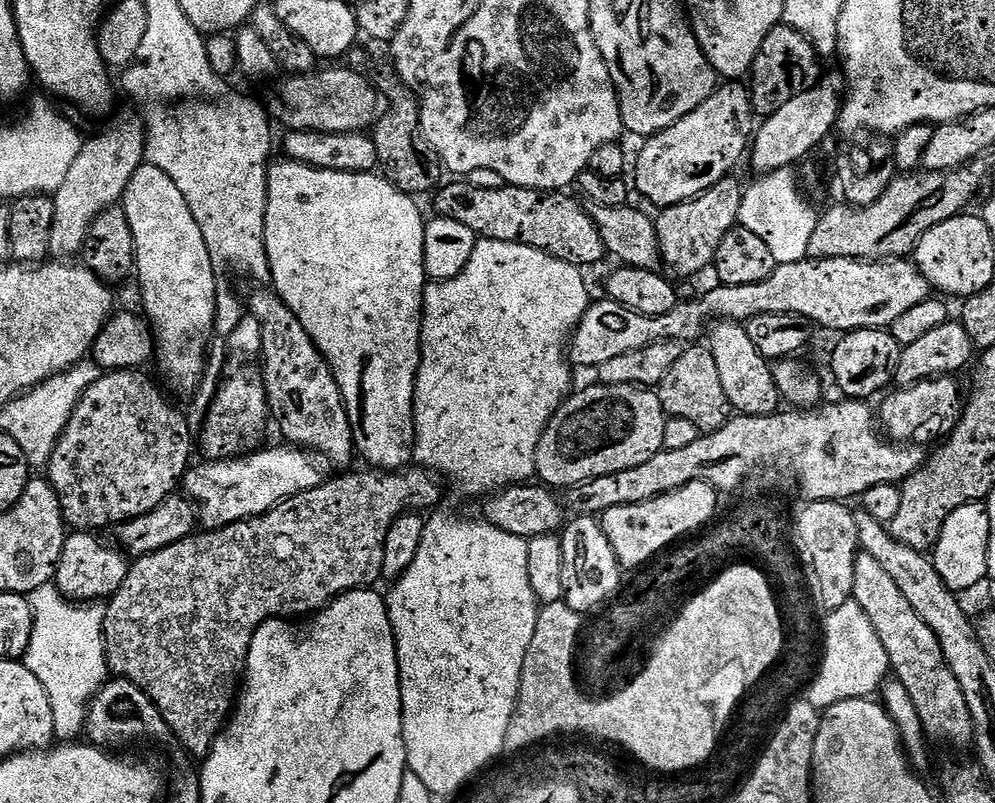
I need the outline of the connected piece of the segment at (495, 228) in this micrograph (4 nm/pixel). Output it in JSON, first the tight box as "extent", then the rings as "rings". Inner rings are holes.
{"extent":[435,180,605,266],"rings":[[[464,180],[452,183],[456,184],[446,184],[437,193],[435,213],[469,227],[479,239],[518,242],[577,266],[596,264],[600,259],[605,259],[602,234],[598,232],[598,226],[592,221],[587,207],[575,195],[568,196],[572,194],[563,191],[535,192],[529,188],[511,186],[482,189]]]}

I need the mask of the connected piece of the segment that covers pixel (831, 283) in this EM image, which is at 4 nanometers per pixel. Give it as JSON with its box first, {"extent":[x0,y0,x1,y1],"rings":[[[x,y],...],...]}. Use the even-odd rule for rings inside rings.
{"extent":[570,258,930,370],"rings":[[[809,258],[781,264],[762,282],[754,282],[750,286],[716,286],[713,292],[708,292],[697,304],[681,303],[675,311],[665,316],[643,316],[618,302],[607,298],[593,303],[589,307],[584,321],[570,341],[570,360],[577,369],[592,368],[599,370],[606,362],[619,358],[622,354],[630,354],[636,350],[642,350],[651,344],[663,344],[665,342],[700,342],[704,331],[717,322],[749,322],[760,315],[790,315],[801,316],[810,319],[821,329],[833,328],[836,334],[857,332],[863,328],[891,329],[898,318],[902,318],[908,310],[918,306],[923,300],[929,299],[930,285],[928,279],[920,272],[915,263],[908,258],[894,260],[882,260],[873,262],[870,260],[851,260],[850,258],[826,258],[818,260]]]}

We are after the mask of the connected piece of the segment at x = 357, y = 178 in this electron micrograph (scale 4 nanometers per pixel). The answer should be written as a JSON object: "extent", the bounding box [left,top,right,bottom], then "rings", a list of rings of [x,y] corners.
{"extent":[264,158,426,470],"rings":[[[287,158],[277,159],[268,169],[268,205],[266,206],[266,226],[264,241],[266,254],[270,262],[272,278],[271,287],[280,301],[288,307],[302,322],[302,330],[310,334],[314,346],[324,356],[330,366],[334,378],[344,396],[344,405],[348,408],[348,417],[352,423],[352,438],[356,441],[359,455],[369,460],[376,470],[404,470],[413,463],[416,447],[416,418],[412,403],[416,397],[416,379],[420,373],[420,339],[424,325],[424,290],[426,273],[424,270],[424,225],[426,216],[420,213],[420,208],[413,197],[398,190],[383,175],[367,172],[366,174],[342,174],[334,170],[311,168],[298,164]]]}

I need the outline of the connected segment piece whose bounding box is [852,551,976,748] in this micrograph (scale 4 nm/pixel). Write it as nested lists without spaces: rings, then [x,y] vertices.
[[[861,551],[856,558],[854,574],[852,600],[858,606],[862,606],[866,618],[870,618],[878,638],[882,638],[882,646],[886,646],[891,671],[894,676],[896,672],[895,679],[906,686],[906,692],[910,694],[910,698],[918,710],[918,718],[924,727],[925,737],[929,741],[937,740],[940,744],[953,744],[956,748],[962,747],[963,744],[971,745],[976,735],[976,724],[972,721],[970,706],[966,704],[966,694],[962,694],[962,686],[958,684],[958,678],[954,676],[954,670],[950,670],[950,666],[946,662],[946,654],[942,650],[934,630],[930,630],[930,626],[926,626],[926,622],[922,622],[918,610],[914,610],[914,606],[910,606],[910,602],[906,600],[906,594],[902,594],[902,590],[898,588],[898,582],[894,582],[894,578],[890,578],[889,572],[878,562],[878,558],[874,558],[866,551]]]

